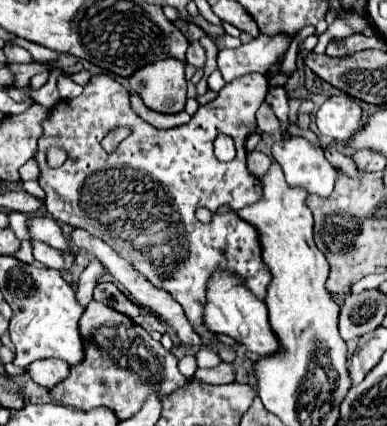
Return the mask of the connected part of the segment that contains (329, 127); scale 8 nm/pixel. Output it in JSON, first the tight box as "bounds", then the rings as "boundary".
{"bounds":[317,94,361,142],"boundary":[[[341,94],[331,96],[321,110],[317,112],[317,128],[321,134],[333,138],[335,142],[349,142],[357,132],[361,124],[361,106],[355,98]]]}

